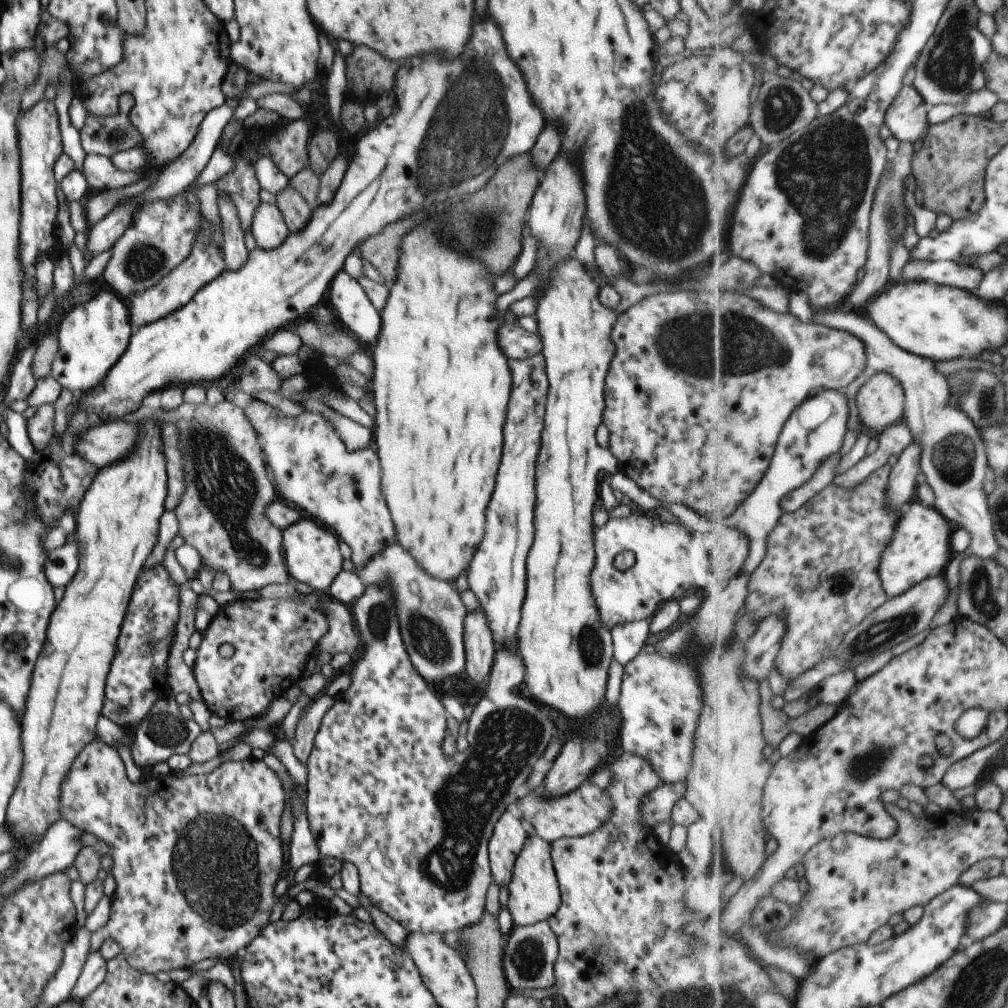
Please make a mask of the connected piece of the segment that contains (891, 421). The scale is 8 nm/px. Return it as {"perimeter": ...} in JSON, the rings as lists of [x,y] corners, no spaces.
{"perimeter":[[[890,373],[876,374],[860,390],[857,406],[863,424],[878,433],[884,432],[905,421],[906,386]]]}

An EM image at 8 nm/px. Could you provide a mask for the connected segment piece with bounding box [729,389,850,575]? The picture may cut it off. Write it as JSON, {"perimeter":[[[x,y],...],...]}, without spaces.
{"perimeter":[[[824,389],[809,399],[794,412],[793,418],[785,426],[781,440],[777,446],[766,476],[758,485],[757,491],[732,516],[729,523],[734,527],[743,528],[751,540],[751,553],[746,561],[743,572],[754,574],[766,560],[769,551],[769,538],[773,534],[781,518],[786,514],[782,501],[790,492],[808,484],[820,466],[838,454],[844,446],[850,424],[850,404],[844,392],[838,389]]]}

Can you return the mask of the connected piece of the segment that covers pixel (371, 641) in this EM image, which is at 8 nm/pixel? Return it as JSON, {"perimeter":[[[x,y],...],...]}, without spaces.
{"perimeter":[[[374,584],[374,586],[366,587],[364,594],[350,606],[356,630],[358,630],[360,640],[362,640],[362,648],[359,650],[360,656],[353,658],[356,662],[353,662],[352,673],[349,675],[352,684],[350,684],[348,690],[337,696],[337,699],[334,700],[334,706],[324,714],[310,758],[306,762],[306,768],[308,769],[306,783],[307,819],[320,851],[319,858],[332,857],[346,862],[353,862],[358,868],[360,890],[364,896],[376,908],[380,908],[384,914],[390,916],[392,920],[396,920],[407,933],[443,934],[449,930],[459,932],[462,928],[470,926],[470,924],[476,924],[485,912],[486,892],[488,892],[488,886],[492,882],[490,858],[488,858],[490,837],[495,824],[500,820],[500,816],[506,812],[510,804],[517,802],[526,792],[528,776],[532,774],[538,759],[545,753],[544,750],[546,750],[552,734],[556,734],[556,726],[552,724],[552,720],[548,716],[548,708],[528,698],[527,693],[521,688],[524,680],[524,662],[522,662],[522,656],[520,656],[520,646],[516,642],[514,650],[512,648],[500,648],[495,652],[487,688],[475,707],[475,717],[472,725],[466,729],[466,738],[469,742],[468,748],[463,752],[458,751],[452,758],[446,756],[442,748],[443,740],[448,732],[446,728],[448,713],[438,696],[428,688],[428,684],[422,678],[422,675],[419,675],[419,672],[410,662],[406,646],[402,642],[400,619],[398,619],[398,610],[396,610],[396,602],[394,602],[393,596],[394,592],[390,592],[390,588]]]}

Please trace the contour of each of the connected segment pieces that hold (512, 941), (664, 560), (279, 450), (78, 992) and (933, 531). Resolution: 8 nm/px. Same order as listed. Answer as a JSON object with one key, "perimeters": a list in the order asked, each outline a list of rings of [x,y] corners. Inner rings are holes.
{"perimeters":[[[[548,921],[538,922],[532,926],[513,926],[503,945],[503,968],[510,988],[536,990],[554,986],[554,965],[558,958],[558,949],[557,938]]],[[[632,514],[624,520],[610,518],[604,526],[594,526],[596,564],[590,574],[592,596],[598,604],[602,626],[610,633],[614,624],[624,624],[650,618],[658,606],[668,600],[680,600],[694,589],[693,564],[697,557],[696,532],[684,524],[663,522],[660,517]],[[630,550],[636,562],[628,570],[618,570],[614,558],[618,552]]],[[[260,400],[250,402],[243,410],[258,436],[266,470],[277,490],[278,498],[298,506],[308,516],[312,516],[315,521],[318,520],[318,523],[332,531],[340,541],[346,542],[352,550],[354,571],[356,568],[366,568],[366,564],[370,564],[370,560],[374,560],[374,556],[378,556],[384,548],[397,544],[390,512],[380,490],[378,454],[372,448],[358,448],[354,452],[346,450],[334,426],[323,420],[322,414],[316,412],[302,412],[300,416],[290,418],[278,408]]],[[[100,948],[96,952],[89,952],[86,963],[78,976],[78,981],[74,986],[72,992],[70,992],[69,998],[84,998],[91,992],[94,992],[95,988],[106,978],[107,973],[107,961],[102,958],[100,954]]],[[[918,499],[906,504],[902,513],[896,538],[890,542],[881,562],[883,585],[890,599],[903,595],[926,579],[944,574],[957,554],[952,546],[954,526],[945,513],[920,503]]]]}

